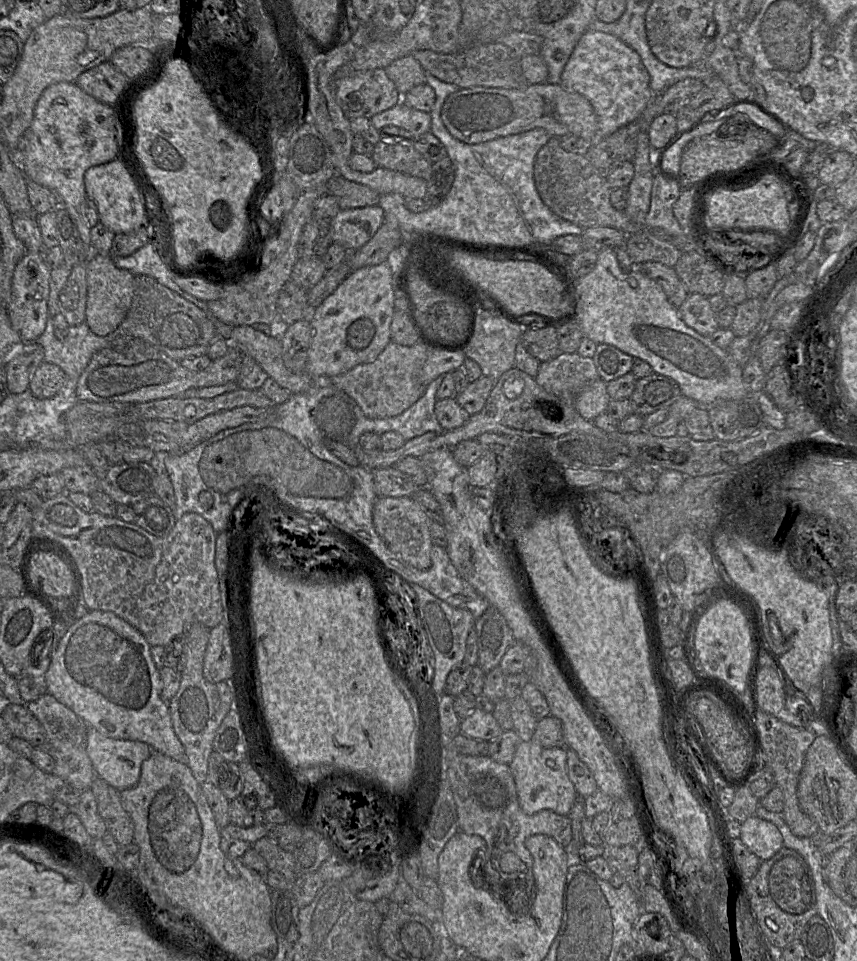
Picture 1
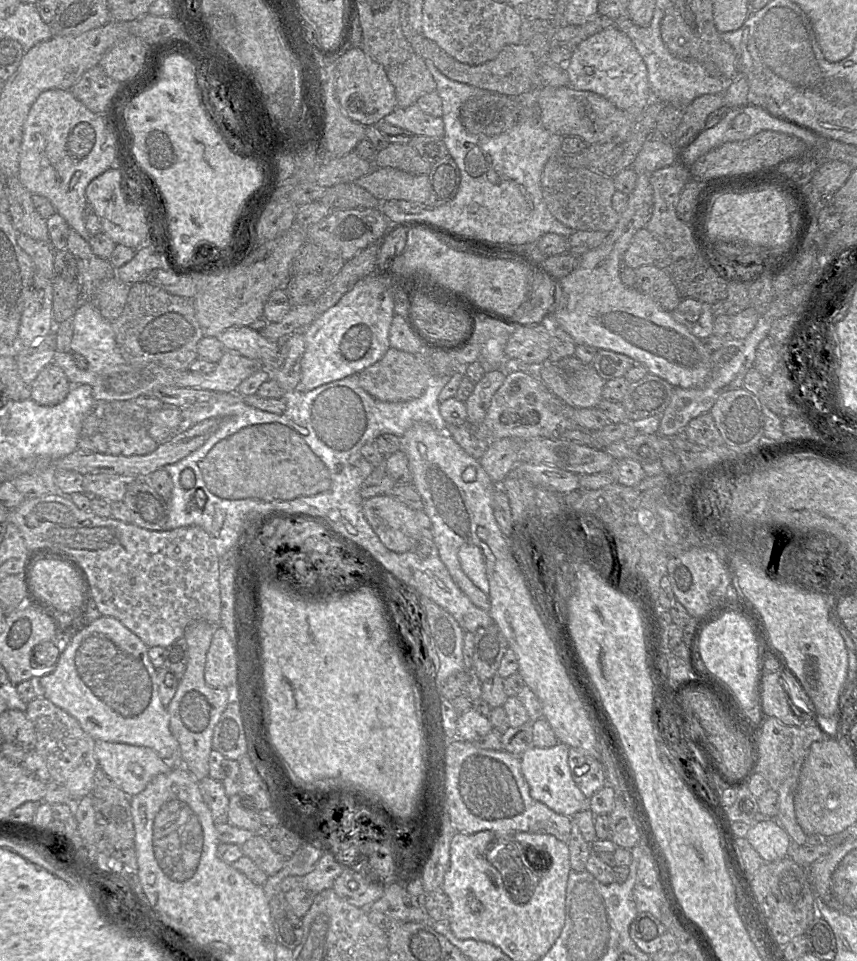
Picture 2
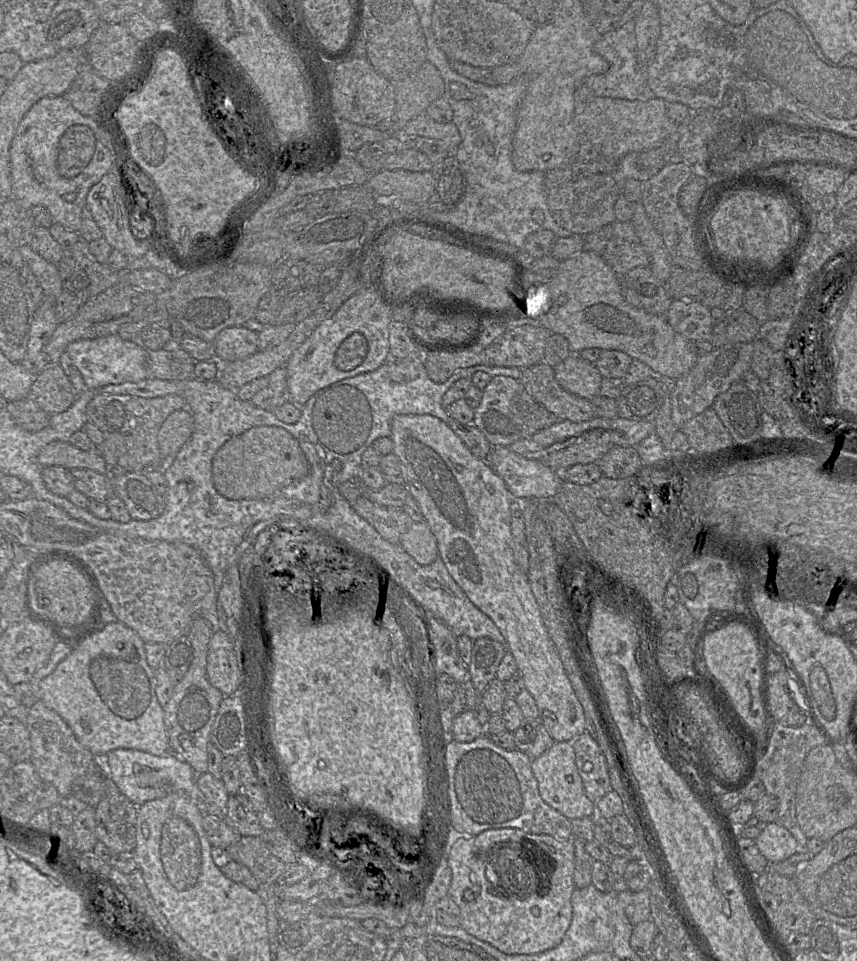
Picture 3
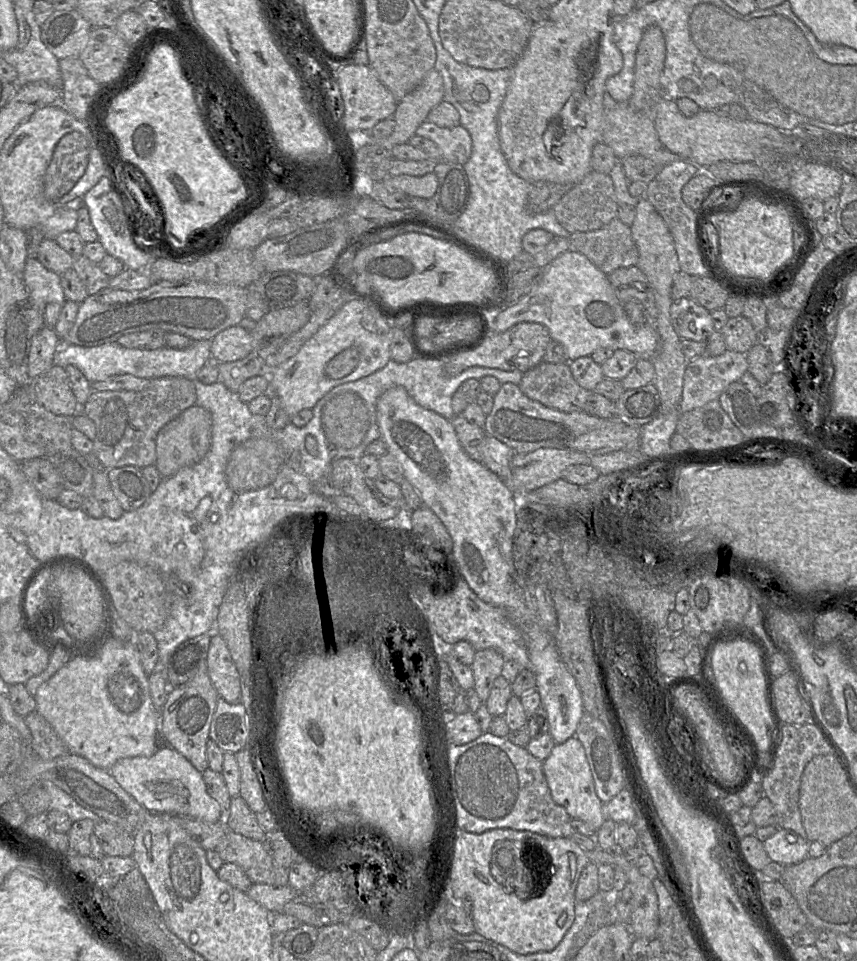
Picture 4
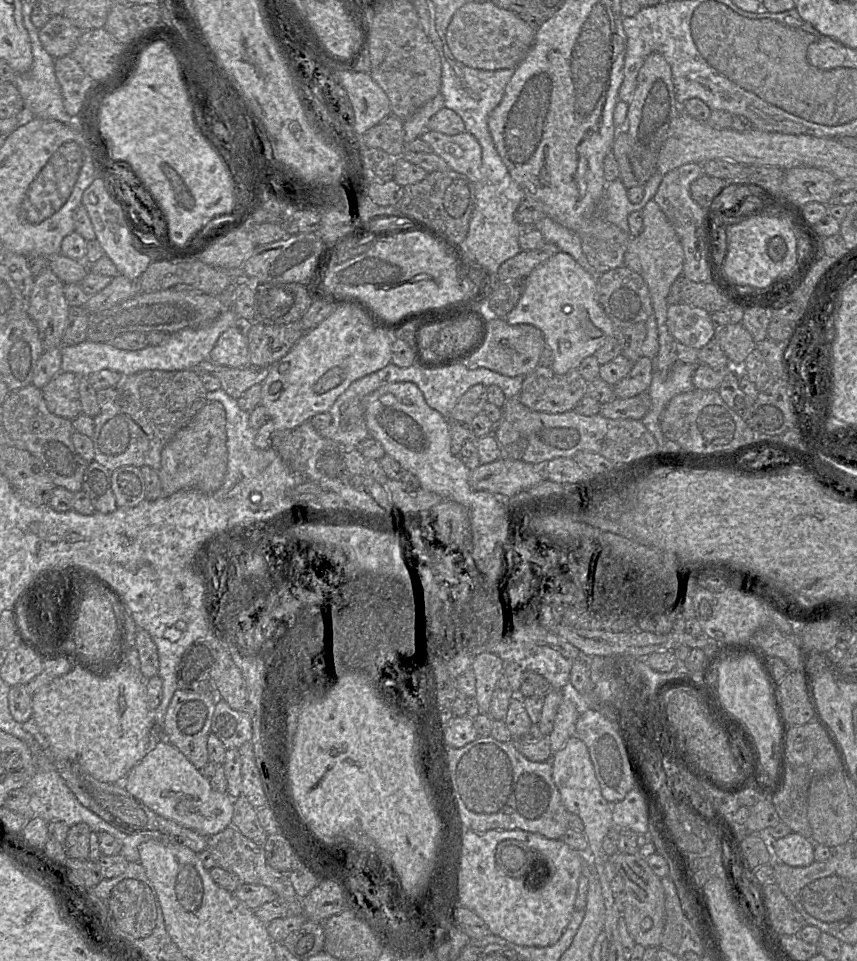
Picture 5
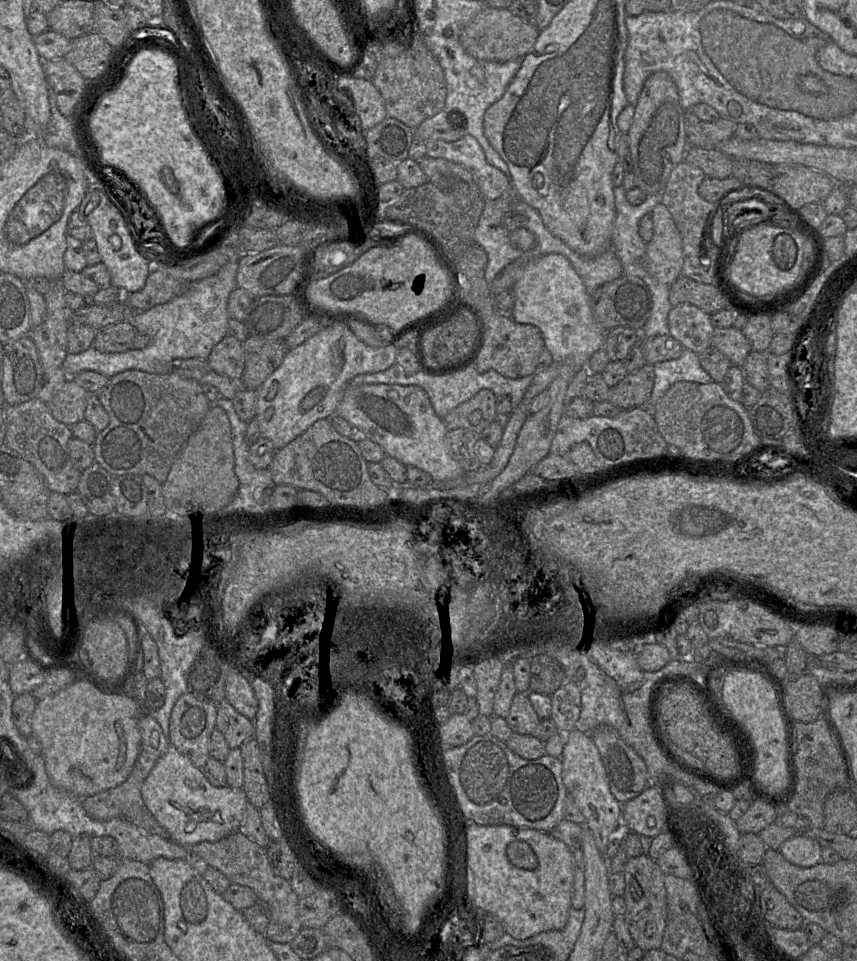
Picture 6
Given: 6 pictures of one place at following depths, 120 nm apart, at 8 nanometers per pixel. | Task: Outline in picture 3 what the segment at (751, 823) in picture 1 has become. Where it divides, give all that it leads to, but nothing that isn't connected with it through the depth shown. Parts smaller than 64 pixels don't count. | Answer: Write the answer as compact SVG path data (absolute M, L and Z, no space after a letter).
M776 822L766 824L755 843L769 864L781 862L800 850L793 835Z

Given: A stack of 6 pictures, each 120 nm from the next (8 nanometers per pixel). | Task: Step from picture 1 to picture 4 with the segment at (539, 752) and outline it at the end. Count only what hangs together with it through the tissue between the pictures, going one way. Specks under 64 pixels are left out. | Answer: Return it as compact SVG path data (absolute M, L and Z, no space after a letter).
M576 737L555 744L543 761L543 773L555 803L563 807L569 817L579 819L596 833L606 819L605 804L598 798L583 745Z

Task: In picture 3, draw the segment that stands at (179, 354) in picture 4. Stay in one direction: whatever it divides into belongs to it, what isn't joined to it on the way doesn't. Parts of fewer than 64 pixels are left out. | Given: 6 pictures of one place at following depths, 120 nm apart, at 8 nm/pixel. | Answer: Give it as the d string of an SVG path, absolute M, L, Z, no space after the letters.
M118 333L71 342L66 351L81 373L86 387L90 390L101 391L102 388L108 385L139 382L154 378L150 376L144 350L137 344L122 339Z

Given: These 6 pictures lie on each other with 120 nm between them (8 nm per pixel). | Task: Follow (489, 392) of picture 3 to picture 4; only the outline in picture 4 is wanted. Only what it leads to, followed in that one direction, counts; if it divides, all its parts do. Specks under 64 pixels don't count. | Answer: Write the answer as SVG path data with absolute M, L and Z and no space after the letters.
M503 383L493 399L493 408L486 415L483 429L486 435L498 439L515 453L528 453L540 448L567 448L574 439L600 428L604 422L604 418L590 415L585 411L562 412L546 407L528 398L522 393L519 385L513 383Z

